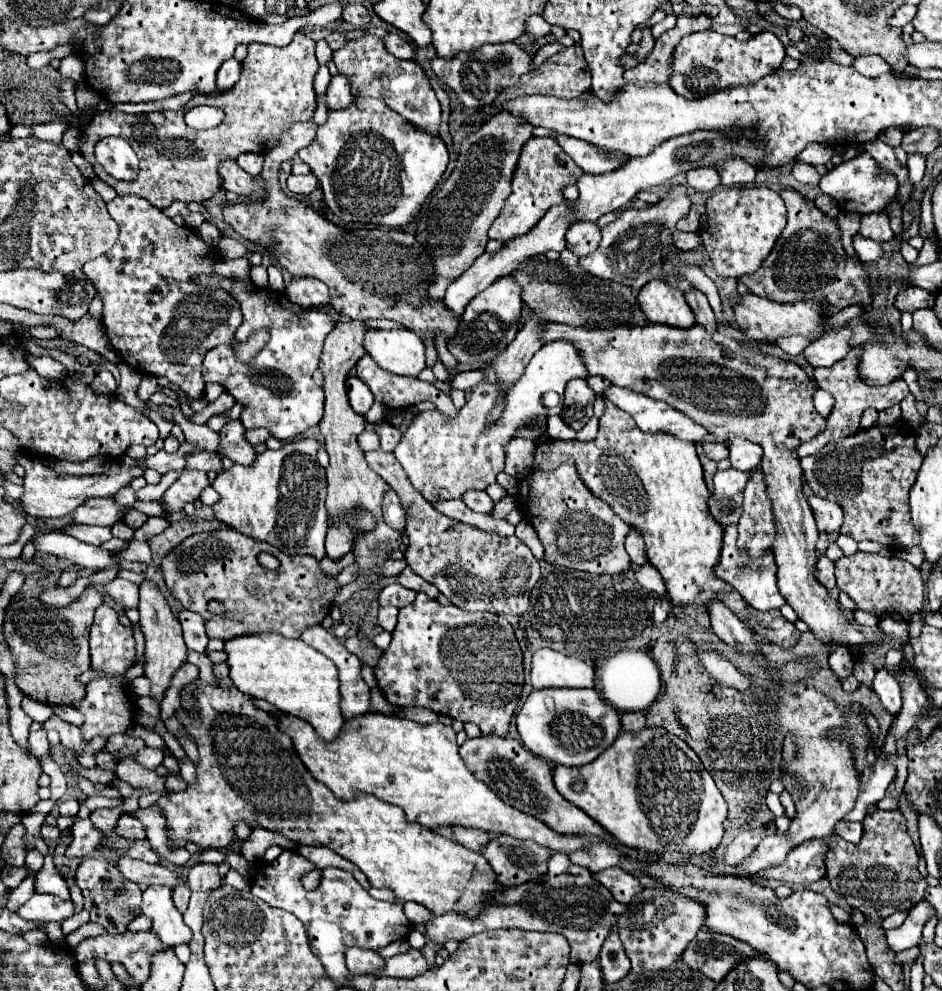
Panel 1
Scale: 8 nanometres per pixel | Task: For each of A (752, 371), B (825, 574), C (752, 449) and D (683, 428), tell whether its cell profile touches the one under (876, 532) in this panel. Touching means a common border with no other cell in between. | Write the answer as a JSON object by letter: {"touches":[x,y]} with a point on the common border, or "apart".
{"A":{"touches":[801,468]},"B":"apart","C":"apart","D":"apart"}

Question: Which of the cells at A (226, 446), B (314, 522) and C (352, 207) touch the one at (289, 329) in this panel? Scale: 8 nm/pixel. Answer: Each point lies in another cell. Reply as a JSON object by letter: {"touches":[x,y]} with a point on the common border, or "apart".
{"A":{"touches":[242,424]},"B":{"touches":[294,437]},"C":"apart"}

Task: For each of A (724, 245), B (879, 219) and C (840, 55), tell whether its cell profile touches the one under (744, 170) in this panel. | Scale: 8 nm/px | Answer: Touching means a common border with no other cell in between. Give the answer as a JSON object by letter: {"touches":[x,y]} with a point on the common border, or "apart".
{"A":{"touches":[737,186]},"B":"apart","C":"apart"}

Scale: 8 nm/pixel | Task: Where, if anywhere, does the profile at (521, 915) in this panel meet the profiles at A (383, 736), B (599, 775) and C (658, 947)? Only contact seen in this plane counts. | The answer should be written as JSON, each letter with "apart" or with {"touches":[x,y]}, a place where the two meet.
{"A":{"touches":[560,851]},"B":"apart","C":{"touches":[621,913]}}

